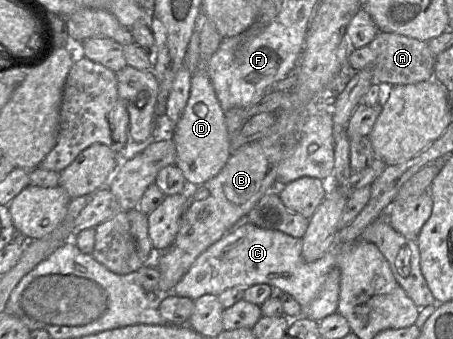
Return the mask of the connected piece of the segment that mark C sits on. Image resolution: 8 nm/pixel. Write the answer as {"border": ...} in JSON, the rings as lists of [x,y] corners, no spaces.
{"border":[[[247,222],[230,230],[201,253],[171,293],[195,301],[206,294],[218,296],[232,287],[268,284],[276,292],[285,292],[294,297],[303,309],[302,316],[319,322],[337,312],[340,288],[337,253],[343,247],[335,245],[316,261],[306,262],[302,256],[302,238],[262,229]]]}

